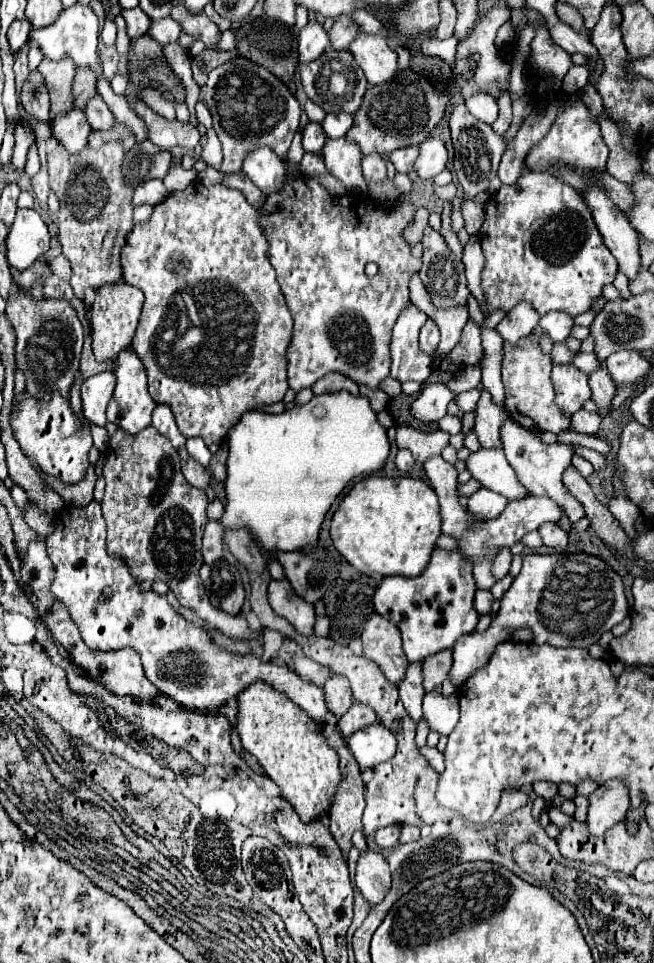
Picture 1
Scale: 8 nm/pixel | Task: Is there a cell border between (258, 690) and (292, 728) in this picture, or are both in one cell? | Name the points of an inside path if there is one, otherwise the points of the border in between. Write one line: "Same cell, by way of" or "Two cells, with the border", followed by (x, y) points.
Same cell, by way of (284, 726)

